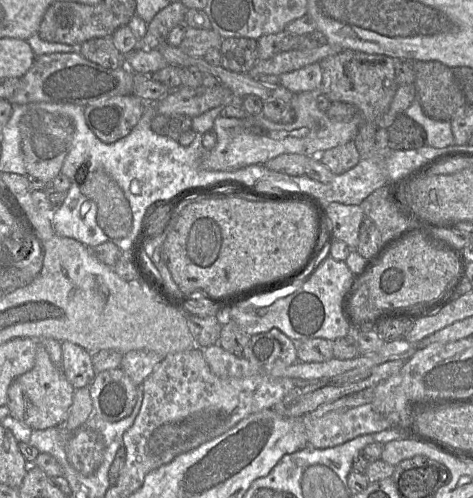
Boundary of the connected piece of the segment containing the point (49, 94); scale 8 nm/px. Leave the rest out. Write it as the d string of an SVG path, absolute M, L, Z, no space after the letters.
M77 51L44 54L35 57L31 68L20 78L19 87L8 101L12 105L47 102L86 107L114 96L132 94L133 74L126 66L117 69L104 68Z

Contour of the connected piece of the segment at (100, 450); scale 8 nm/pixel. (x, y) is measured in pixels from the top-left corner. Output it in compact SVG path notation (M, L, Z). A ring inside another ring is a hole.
M85 426L69 432L65 436L65 452L69 463L80 474L93 475L104 458L105 441L103 436Z

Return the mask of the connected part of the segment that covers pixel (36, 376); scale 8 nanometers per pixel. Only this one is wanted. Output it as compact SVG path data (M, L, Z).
M38 342L33 368L17 377L8 388L7 406L10 415L23 425L32 430L46 430L65 424L74 392L75 388L67 380L62 369L52 363L45 348Z

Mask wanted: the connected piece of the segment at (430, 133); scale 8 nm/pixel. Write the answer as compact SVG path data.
M415 99L405 111L405 115L423 127L426 132L426 146L445 148L454 145L450 121L438 121L426 116L419 102Z

